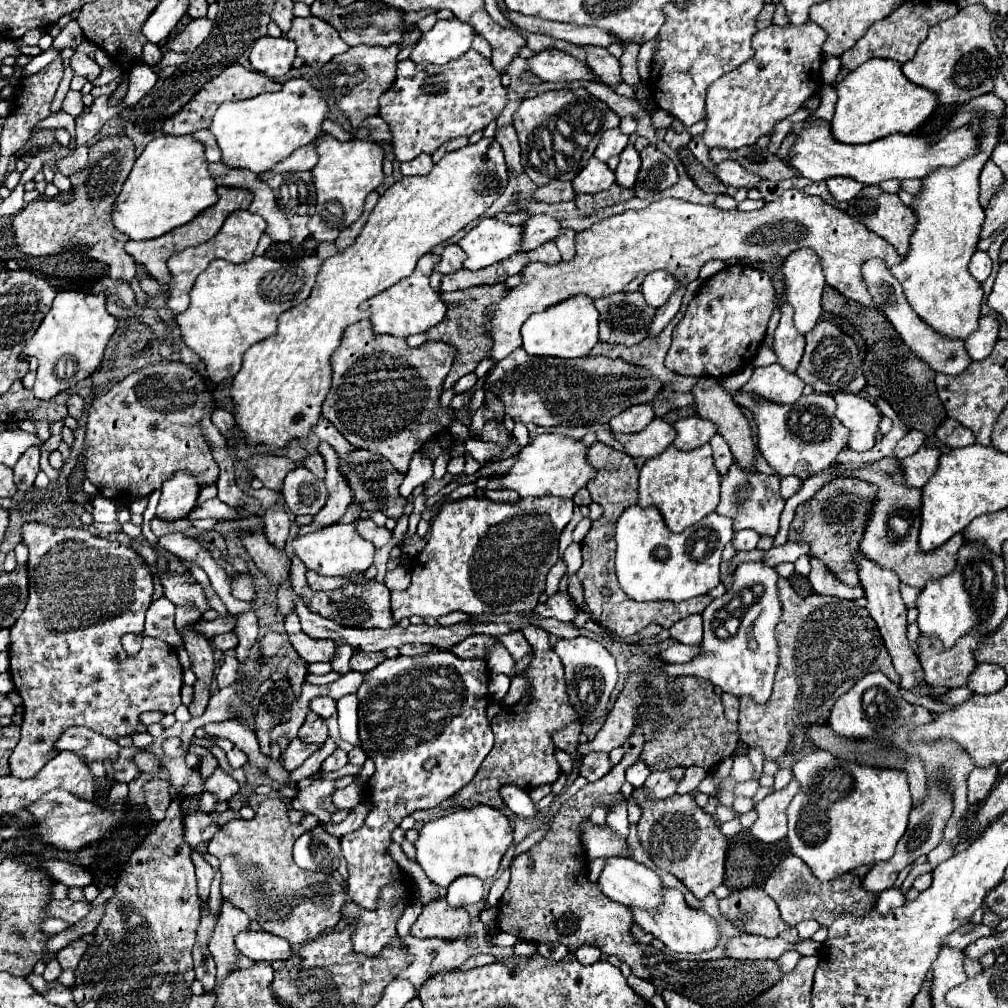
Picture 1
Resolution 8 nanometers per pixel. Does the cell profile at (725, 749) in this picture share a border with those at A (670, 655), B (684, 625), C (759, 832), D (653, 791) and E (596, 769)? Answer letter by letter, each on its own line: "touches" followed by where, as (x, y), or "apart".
A: touches (662, 658)
B: apart
C: apart
D: touches (659, 770)
E: touches (597, 751)

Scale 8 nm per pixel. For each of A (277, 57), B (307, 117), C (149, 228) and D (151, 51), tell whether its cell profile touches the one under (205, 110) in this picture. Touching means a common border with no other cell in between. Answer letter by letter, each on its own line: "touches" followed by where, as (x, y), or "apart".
A: touches (262, 73)
B: touches (242, 99)
C: touches (178, 134)
D: apart

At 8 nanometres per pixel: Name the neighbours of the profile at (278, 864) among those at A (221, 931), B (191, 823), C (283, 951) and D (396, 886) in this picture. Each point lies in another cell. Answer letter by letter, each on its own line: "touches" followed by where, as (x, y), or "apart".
A: touches (238, 908)
B: touches (214, 833)
C: touches (277, 935)
D: touches (340, 909)

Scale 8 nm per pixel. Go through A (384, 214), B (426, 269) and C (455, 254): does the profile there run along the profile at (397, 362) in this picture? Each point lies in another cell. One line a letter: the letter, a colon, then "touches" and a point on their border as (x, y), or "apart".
A: touches (330, 365)
B: touches (383, 333)
C: apart

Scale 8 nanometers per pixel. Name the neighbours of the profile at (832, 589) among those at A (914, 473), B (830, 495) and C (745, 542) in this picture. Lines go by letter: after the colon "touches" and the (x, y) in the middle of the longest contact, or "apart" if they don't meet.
A: apart
B: touches (833, 573)
C: apart

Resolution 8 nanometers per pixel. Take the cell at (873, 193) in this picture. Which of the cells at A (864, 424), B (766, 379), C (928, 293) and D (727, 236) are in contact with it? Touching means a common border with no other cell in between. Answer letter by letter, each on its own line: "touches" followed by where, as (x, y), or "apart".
A: apart
B: apart
C: touches (912, 230)
D: touches (874, 233)

